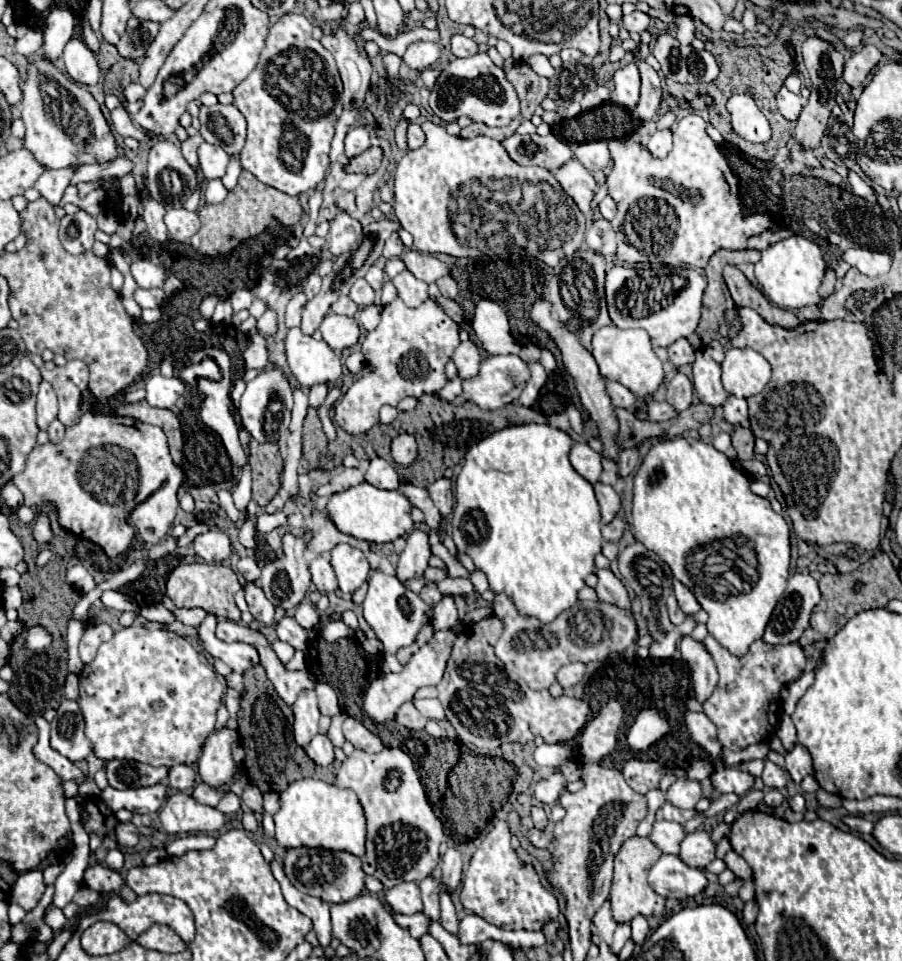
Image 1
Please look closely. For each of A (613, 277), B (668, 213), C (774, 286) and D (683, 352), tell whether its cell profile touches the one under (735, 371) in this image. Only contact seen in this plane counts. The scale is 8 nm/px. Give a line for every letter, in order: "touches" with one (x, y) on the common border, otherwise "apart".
A: apart
B: apart
C: apart
D: apart

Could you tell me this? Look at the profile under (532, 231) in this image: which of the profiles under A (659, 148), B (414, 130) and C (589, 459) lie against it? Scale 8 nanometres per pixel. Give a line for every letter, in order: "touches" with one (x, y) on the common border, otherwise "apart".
A: apart
B: touches (423, 142)
C: apart

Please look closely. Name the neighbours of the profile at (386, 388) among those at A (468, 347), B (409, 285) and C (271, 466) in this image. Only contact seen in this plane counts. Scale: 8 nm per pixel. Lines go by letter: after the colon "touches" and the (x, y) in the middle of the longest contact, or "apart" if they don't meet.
A: touches (454, 350)
B: touches (411, 306)
C: apart

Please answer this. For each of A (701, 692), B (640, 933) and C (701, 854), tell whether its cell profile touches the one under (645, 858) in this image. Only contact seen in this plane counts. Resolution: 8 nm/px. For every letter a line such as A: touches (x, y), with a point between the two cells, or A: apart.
A: apart
B: touches (638, 914)
C: apart

